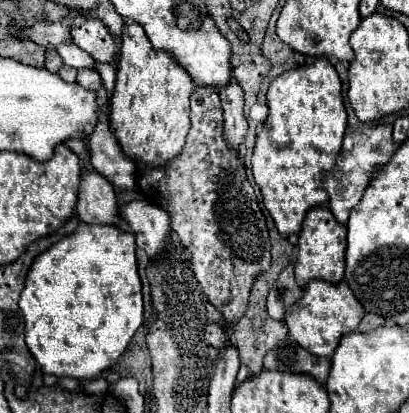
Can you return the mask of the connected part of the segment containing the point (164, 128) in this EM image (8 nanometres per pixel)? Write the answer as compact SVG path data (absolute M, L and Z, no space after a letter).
M126 22L122 28L116 74L116 86L110 100L110 128L116 134L124 154L150 166L160 166L178 156L190 130L190 94L196 88L188 72L178 64L174 54L164 50L154 52L140 24Z

